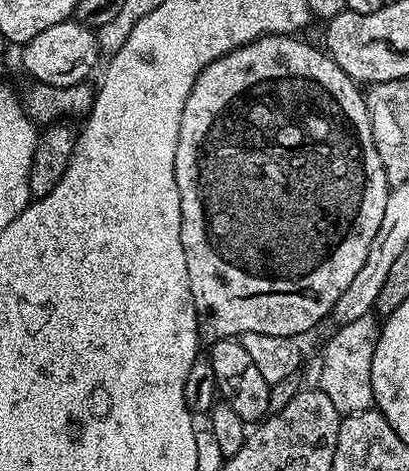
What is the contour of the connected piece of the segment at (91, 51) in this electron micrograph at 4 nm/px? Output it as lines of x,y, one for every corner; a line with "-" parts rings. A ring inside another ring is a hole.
69,20
53,24
51,28
45,28
38,32
28,42
23,43
20,58
24,61
24,70
32,77
32,80
41,82
47,86
73,86
79,82
91,79
92,69
96,66
96,61
102,58
102,51
97,42
97,31
91,26
85,26
82,22

